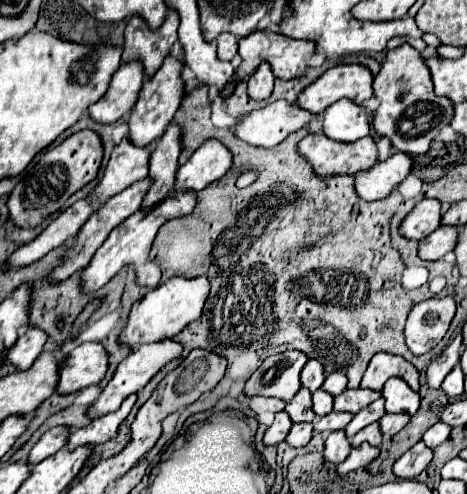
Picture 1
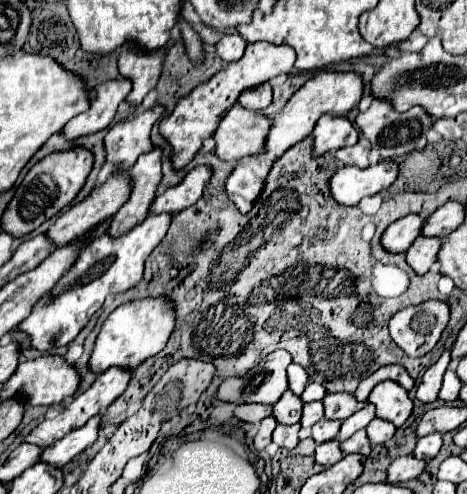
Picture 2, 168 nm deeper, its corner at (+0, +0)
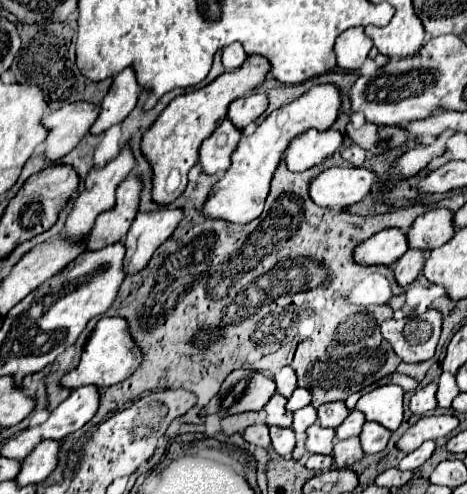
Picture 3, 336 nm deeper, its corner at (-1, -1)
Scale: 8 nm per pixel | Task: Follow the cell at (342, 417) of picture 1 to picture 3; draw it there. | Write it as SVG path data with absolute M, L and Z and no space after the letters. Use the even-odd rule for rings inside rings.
M318 423L308 427L308 439L306 439L306 451L310 453L322 453L330 455L334 447L334 429L324 429Z

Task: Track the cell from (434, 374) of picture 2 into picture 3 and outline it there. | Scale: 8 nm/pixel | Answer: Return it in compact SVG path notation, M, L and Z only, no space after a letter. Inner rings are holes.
M436 381L416 391L410 399L410 411L416 415L426 415L432 409L436 409Z

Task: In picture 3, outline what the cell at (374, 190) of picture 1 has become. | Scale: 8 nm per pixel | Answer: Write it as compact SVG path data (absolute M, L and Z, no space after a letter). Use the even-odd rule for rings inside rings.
M332 167L310 183L310 197L320 207L346 209L362 201L376 181L376 173L366 167Z

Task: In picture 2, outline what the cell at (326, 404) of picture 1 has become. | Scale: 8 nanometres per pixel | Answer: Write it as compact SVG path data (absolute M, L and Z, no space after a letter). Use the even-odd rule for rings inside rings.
M309 402L303 406L303 416L301 416L301 426L309 428L313 426L317 420L323 418L323 404L321 402Z

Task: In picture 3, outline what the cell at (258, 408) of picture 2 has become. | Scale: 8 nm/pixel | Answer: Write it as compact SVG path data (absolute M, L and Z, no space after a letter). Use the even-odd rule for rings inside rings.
M248 411L248 413L236 413L236 415L228 415L222 419L222 433L226 435L234 435L234 433L242 433L246 427L254 425L254 423L262 423L264 421L264 411Z

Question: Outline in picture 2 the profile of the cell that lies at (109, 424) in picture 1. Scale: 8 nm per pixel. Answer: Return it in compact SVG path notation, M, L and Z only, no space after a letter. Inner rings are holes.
M99 416L91 418L83 428L73 430L65 438L43 448L39 460L53 468L63 468L73 456L77 456L79 452L83 452L87 446L91 446L97 440L97 430L99 430Z

